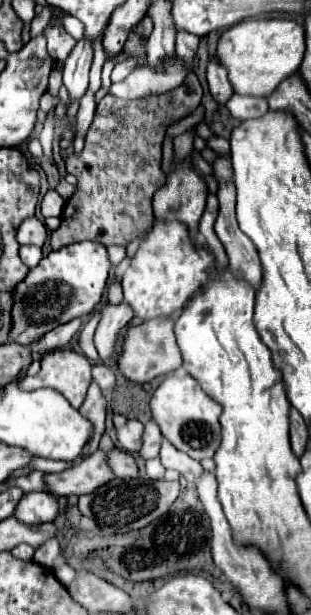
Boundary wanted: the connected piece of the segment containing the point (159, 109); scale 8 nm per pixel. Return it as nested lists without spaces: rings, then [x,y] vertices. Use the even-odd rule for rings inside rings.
[[[190,73],[182,87],[144,101],[122,101],[108,95],[100,101],[80,155],[68,155],[66,169],[76,175],[76,193],[66,201],[62,223],[50,235],[52,249],[94,239],[102,245],[126,247],[154,221],[152,195],[166,181],[162,171],[162,141],[170,123],[190,115],[202,99],[202,87]],[[130,161],[130,169],[128,169]]]

